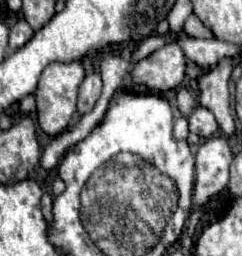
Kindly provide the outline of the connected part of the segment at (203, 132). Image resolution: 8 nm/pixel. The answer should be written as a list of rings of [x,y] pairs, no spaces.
[[[202,105],[194,107],[194,111],[188,117],[188,123],[190,123],[190,133],[200,135],[202,139],[214,137],[218,133],[218,125],[216,125],[214,115],[206,107],[202,107]]]

